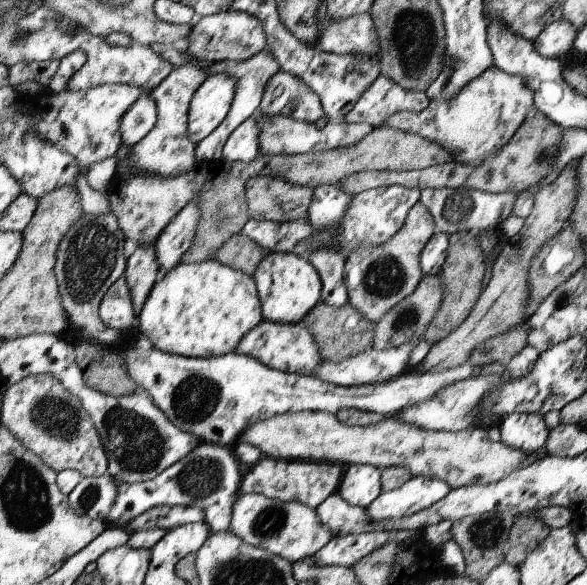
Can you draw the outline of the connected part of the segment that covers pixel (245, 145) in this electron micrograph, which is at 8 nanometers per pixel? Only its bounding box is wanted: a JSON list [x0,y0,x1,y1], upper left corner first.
[222,116,261,164]

